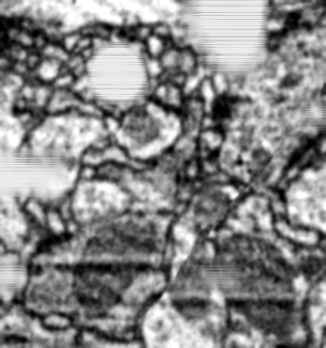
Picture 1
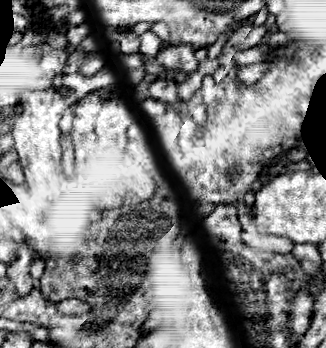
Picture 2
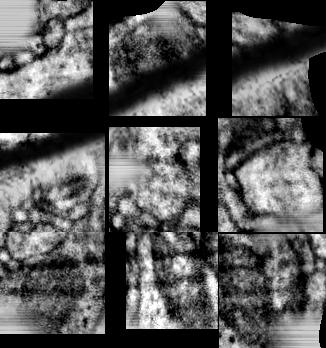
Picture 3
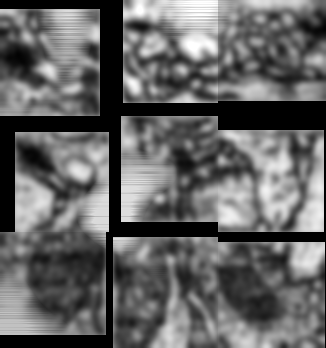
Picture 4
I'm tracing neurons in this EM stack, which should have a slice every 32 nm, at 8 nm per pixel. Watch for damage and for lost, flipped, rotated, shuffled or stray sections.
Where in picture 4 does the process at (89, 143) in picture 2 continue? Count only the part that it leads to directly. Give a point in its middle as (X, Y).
(272, 158)

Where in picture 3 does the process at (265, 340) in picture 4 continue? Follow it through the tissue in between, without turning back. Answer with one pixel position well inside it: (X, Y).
(38, 314)

